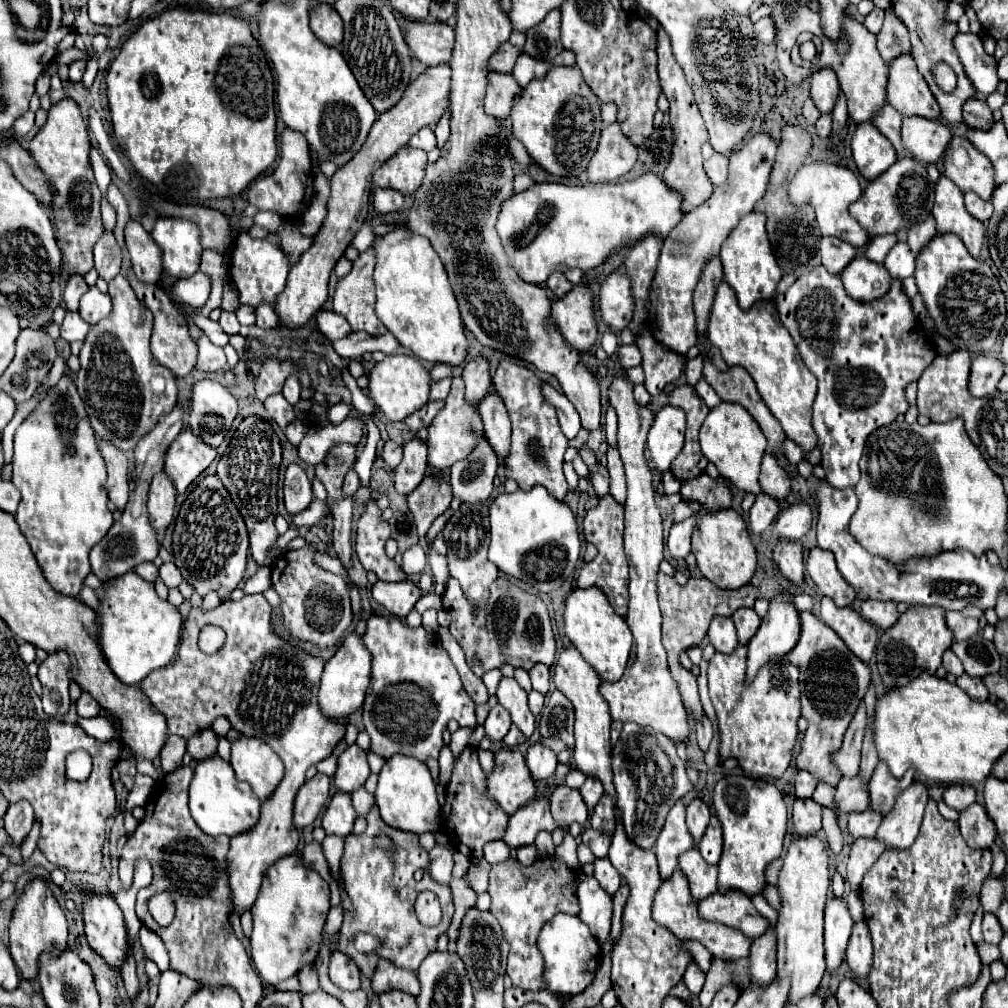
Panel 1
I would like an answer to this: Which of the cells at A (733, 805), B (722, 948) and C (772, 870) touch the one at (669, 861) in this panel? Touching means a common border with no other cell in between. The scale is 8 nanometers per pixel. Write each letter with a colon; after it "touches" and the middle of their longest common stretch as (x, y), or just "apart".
A: apart
B: touches (670, 876)
C: apart

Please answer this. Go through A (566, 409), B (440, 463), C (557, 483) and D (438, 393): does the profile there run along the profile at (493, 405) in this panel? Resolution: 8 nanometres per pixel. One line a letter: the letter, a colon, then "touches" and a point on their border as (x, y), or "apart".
A: apart
B: touches (481, 420)
C: touches (509, 420)
D: apart

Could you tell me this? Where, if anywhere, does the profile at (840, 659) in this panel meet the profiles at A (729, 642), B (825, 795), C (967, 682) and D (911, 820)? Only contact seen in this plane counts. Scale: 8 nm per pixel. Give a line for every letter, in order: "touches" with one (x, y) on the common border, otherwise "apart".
A: apart
B: touches (826, 782)
C: apart
D: apart

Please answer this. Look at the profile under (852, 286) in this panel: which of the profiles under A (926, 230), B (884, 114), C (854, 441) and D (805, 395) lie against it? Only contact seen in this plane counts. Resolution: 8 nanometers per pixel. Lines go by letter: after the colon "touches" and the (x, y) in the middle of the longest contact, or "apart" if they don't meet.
A: apart
B: apart
C: touches (859, 301)
D: apart

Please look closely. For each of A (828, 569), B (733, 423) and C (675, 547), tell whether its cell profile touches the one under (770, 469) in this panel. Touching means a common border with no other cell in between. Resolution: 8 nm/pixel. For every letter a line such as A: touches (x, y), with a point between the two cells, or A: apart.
A: apart
B: touches (759, 472)
C: apart

